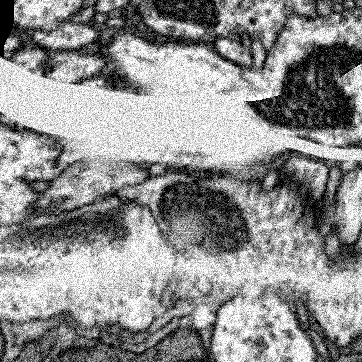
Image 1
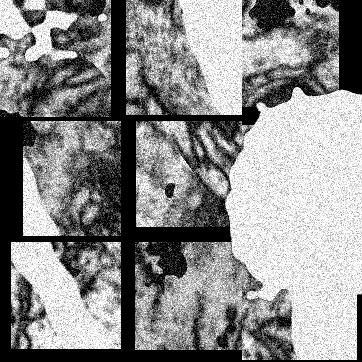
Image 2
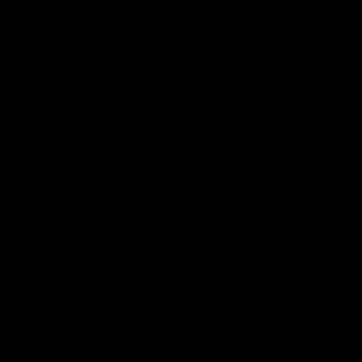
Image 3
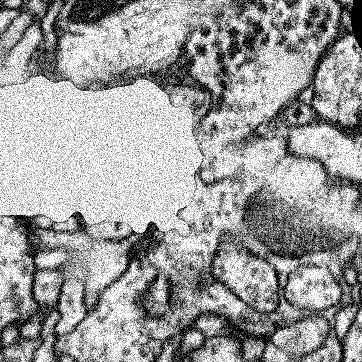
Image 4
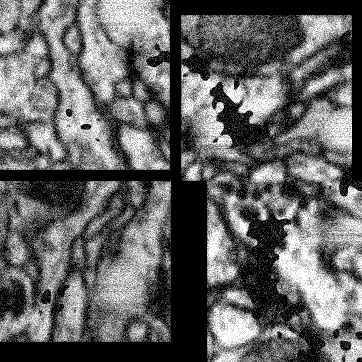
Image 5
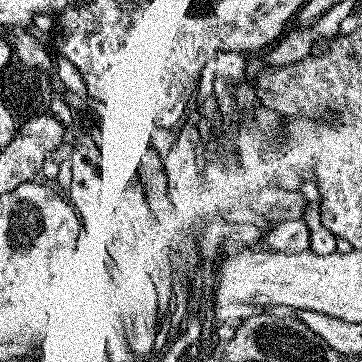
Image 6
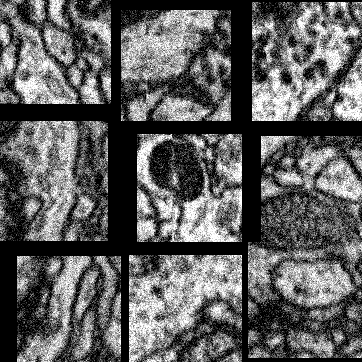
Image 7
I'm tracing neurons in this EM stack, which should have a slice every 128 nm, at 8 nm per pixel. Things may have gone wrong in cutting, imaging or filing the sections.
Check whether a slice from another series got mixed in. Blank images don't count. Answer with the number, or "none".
1

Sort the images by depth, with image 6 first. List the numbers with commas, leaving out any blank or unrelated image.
6, 2, 5, 7, 4

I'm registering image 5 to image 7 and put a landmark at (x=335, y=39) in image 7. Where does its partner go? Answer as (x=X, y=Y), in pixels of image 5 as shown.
(x=241, y=199)

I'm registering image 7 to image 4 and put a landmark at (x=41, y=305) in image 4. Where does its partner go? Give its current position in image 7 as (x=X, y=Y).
(x=50, y=315)

